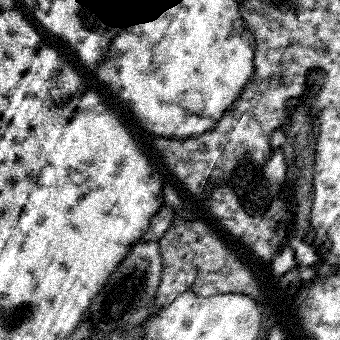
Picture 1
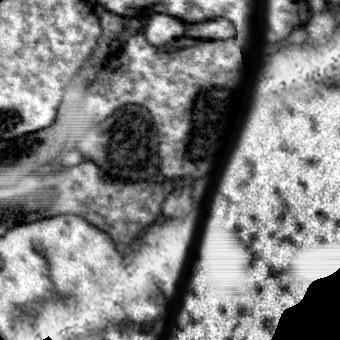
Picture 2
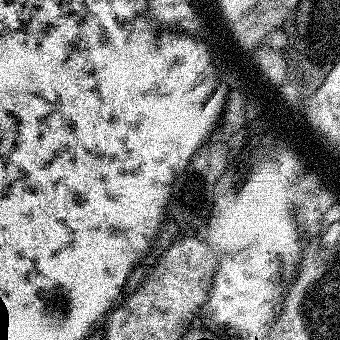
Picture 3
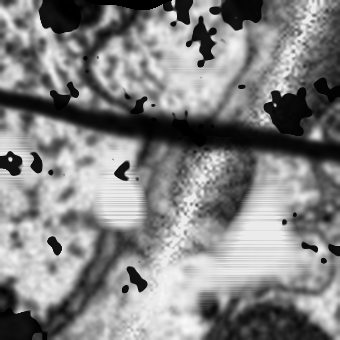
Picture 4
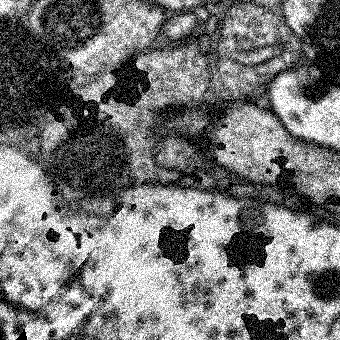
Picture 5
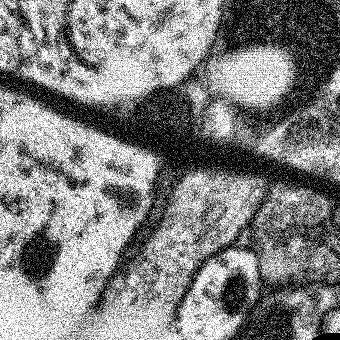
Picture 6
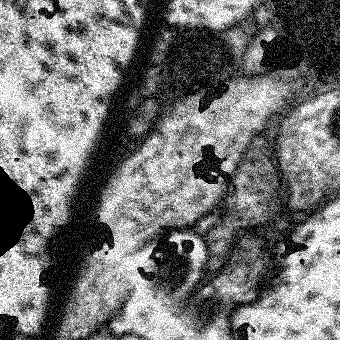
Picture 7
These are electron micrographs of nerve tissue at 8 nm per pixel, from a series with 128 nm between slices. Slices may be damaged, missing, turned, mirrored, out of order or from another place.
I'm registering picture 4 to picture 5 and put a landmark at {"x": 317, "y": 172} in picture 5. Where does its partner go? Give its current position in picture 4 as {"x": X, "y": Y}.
{"x": 118, "y": 310}

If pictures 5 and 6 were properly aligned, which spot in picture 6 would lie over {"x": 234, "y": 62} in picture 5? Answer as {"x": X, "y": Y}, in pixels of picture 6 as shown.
{"x": 283, "y": 231}

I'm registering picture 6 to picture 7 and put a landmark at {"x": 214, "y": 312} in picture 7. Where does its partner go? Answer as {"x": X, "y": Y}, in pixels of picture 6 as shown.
{"x": 281, "y": 318}

